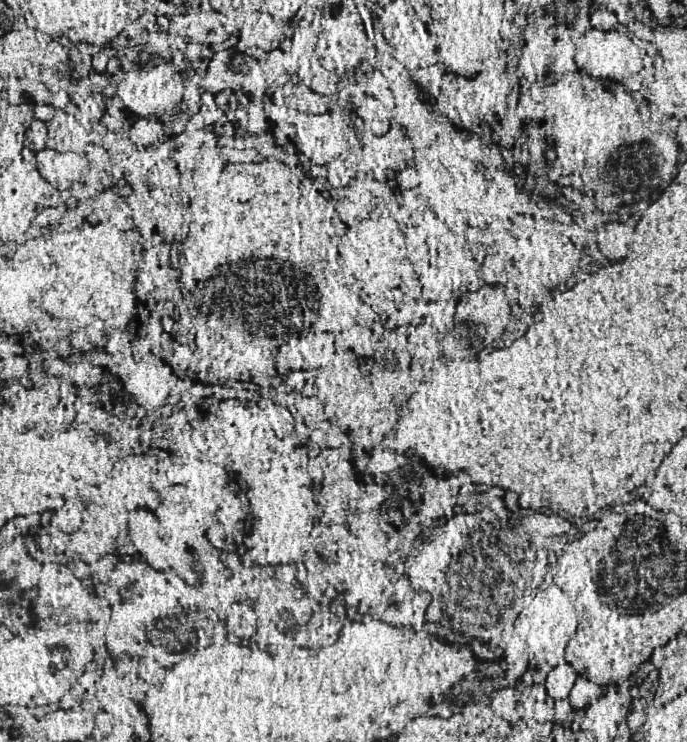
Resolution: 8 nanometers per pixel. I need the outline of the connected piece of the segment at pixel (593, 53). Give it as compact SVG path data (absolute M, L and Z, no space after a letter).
M588 27L576 39L576 57L574 59L576 59L578 71L584 75L606 75L606 77L612 77L616 81L624 81L624 79L628 79L634 73L640 73L644 69L646 55L640 49L640 45L632 37L628 37L626 33L620 33L614 29L602 31L602 29Z

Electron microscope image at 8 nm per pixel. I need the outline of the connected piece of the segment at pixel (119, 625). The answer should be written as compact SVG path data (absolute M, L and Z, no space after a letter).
M146 559L118 563L108 585L110 593L106 599L112 605L112 619L106 629L108 653L126 651L134 659L142 657L162 667L174 667L194 651L210 645L218 617L204 607L202 597L184 585L170 567L156 569Z

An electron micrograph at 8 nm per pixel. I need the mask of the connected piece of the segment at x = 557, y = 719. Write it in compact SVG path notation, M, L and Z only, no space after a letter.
M558 699L556 703L554 703L554 717L552 717L552 721L554 723L562 723L564 719L566 719L566 715L570 713L570 703L566 701L566 699Z

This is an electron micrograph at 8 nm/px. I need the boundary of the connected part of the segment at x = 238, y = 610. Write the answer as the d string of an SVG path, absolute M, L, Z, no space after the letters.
M236 603L236 605L232 605L232 609L226 617L226 625L228 625L228 631L238 641L246 641L246 639L254 637L254 633L256 633L256 613L250 605Z

